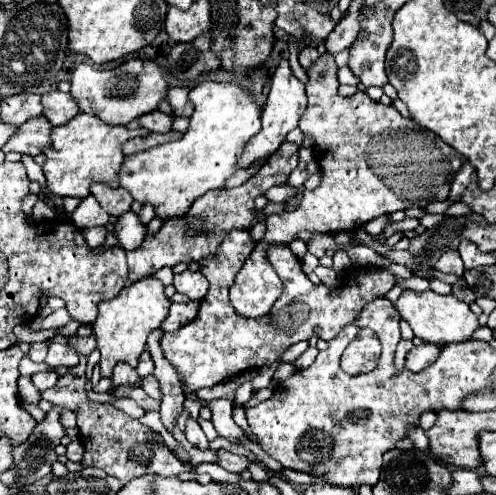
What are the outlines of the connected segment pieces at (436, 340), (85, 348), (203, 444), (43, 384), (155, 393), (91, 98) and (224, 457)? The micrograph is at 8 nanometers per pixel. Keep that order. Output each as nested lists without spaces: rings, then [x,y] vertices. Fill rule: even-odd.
[[[432,289],[416,293],[416,291],[404,291],[402,297],[394,303],[400,317],[406,319],[414,331],[416,337],[420,337],[426,343],[434,345],[448,345],[448,343],[458,343],[458,341],[470,341],[474,331],[480,327],[478,317],[470,311],[470,307],[456,299],[454,295],[438,295]]]
[[[75,334],[67,339],[70,347],[74,347],[78,355],[90,355],[96,349],[96,337],[94,335],[90,335],[90,337],[78,337]]]
[[[188,419],[184,433],[186,433],[186,439],[190,441],[190,445],[194,445],[194,447],[198,447],[198,449],[208,449],[210,443],[208,443],[204,431],[200,429],[200,425],[198,425],[194,419]]]
[[[54,371],[32,375],[32,383],[34,383],[36,389],[40,389],[40,391],[42,391],[42,389],[50,389],[50,387],[54,387],[56,381],[58,381],[58,375],[56,375]]]
[[[150,375],[150,377],[144,377],[144,379],[142,379],[142,389],[144,389],[144,391],[146,391],[146,395],[150,395],[152,399],[156,399],[156,401],[160,401],[160,399],[162,399],[160,383],[158,383],[158,379],[156,379],[154,375]]]
[[[130,59],[112,69],[94,69],[88,63],[80,63],[72,73],[72,97],[78,101],[84,113],[92,113],[108,125],[128,125],[146,113],[158,109],[168,97],[168,83],[154,59]]]
[[[220,449],[220,451],[218,451],[218,455],[220,455],[218,465],[222,465],[226,471],[242,473],[244,469],[248,469],[248,457],[244,457],[244,455],[230,453],[230,451],[224,451],[224,449]]]

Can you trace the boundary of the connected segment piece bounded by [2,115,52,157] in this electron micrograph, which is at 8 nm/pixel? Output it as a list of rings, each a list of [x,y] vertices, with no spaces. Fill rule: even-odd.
[[[44,115],[30,119],[28,123],[20,125],[18,133],[2,147],[2,151],[4,153],[18,151],[18,153],[28,153],[28,155],[36,157],[44,151],[44,147],[50,147],[50,143],[52,143],[50,131],[52,131],[52,123],[48,123],[48,119],[44,119]]]

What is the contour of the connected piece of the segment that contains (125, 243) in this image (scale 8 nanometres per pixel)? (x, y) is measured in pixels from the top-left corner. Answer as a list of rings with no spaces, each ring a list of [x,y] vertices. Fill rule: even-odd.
[[[128,211],[116,219],[116,237],[120,241],[120,247],[124,249],[136,249],[146,237],[146,225],[140,221],[140,217],[134,211]]]

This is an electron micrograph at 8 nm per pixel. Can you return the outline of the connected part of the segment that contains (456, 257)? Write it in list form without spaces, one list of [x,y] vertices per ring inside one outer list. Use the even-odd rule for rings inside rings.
[[[452,249],[444,251],[444,253],[434,261],[434,269],[436,269],[436,271],[442,271],[442,273],[456,273],[456,275],[460,275],[460,277],[462,277],[462,273],[466,271],[466,269],[464,269],[464,263],[462,263],[462,259],[460,259],[460,253],[458,253],[458,251],[452,251]]]

